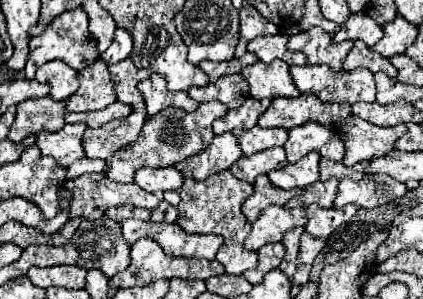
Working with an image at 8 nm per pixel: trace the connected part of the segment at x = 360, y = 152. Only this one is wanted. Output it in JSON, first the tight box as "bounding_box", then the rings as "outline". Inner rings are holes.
{"bounding_box":[336,115,406,167],"outline":[[[350,115],[342,121],[336,133],[346,145],[342,163],[350,167],[358,161],[370,161],[388,155],[394,149],[394,143],[406,133],[406,125],[376,127],[360,117]]]}

